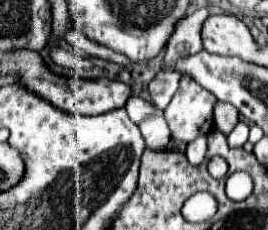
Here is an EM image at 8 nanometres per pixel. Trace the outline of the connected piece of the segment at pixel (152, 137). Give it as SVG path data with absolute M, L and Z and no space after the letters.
M150 115L138 127L142 131L142 137L144 137L148 149L152 149L152 151L166 149L168 141L170 141L170 131L168 131L168 125L166 125L164 117Z

